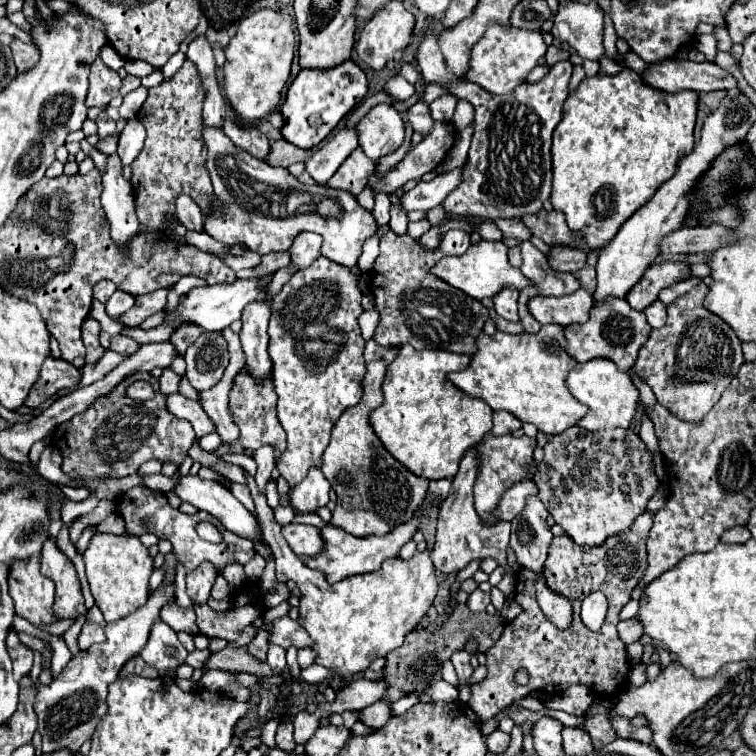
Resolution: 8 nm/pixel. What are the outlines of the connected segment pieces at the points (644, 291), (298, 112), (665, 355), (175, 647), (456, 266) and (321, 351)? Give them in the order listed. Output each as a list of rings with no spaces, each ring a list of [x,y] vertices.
[[[670,260],[670,262],[662,262],[662,264],[652,264],[642,280],[638,282],[638,286],[634,286],[626,300],[634,310],[646,310],[646,306],[654,304],[658,300],[660,290],[686,280],[690,276],[690,266],[686,262],[680,260]]]
[[[352,60],[342,62],[342,66],[334,66],[334,70],[300,70],[288,90],[286,102],[282,104],[282,116],[286,120],[282,136],[298,148],[318,146],[338,126],[338,122],[366,96],[366,92],[366,74]]]
[[[702,282],[670,304],[666,326],[652,330],[634,364],[634,372],[648,382],[658,402],[676,418],[694,424],[702,422],[744,364],[742,342],[722,318],[704,308],[706,294],[708,286]]]
[[[158,622],[154,624],[150,632],[150,640],[146,648],[140,652],[140,656],[148,666],[156,670],[170,670],[180,666],[186,660],[188,652],[180,644],[176,632],[170,630],[170,626],[166,626],[164,622]]]
[[[482,240],[480,244],[472,244],[470,250],[462,256],[448,256],[448,258],[442,258],[434,268],[432,272],[446,280],[450,286],[462,290],[464,294],[472,296],[472,298],[494,298],[494,294],[498,294],[498,290],[506,288],[506,286],[514,286],[516,290],[522,290],[526,286],[532,286],[534,282],[528,280],[520,268],[512,266],[510,260],[508,260],[508,246],[504,242],[486,242]]]
[[[322,256],[306,270],[298,270],[272,298],[268,352],[274,362],[272,376],[278,394],[278,420],[288,434],[288,448],[282,452],[276,468],[290,486],[300,484],[310,466],[322,464],[322,455],[328,446],[334,422],[340,418],[342,410],[356,406],[362,400],[362,378],[366,374],[366,362],[362,356],[364,338],[358,324],[358,316],[364,312],[360,300],[362,292],[358,288],[358,274],[354,274],[352,268],[330,262]]]

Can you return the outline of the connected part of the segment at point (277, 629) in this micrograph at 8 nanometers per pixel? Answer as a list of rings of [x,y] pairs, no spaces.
[[[284,616],[274,620],[272,624],[272,634],[268,638],[270,642],[288,648],[288,646],[296,646],[296,648],[306,648],[310,646],[310,636],[306,634],[306,630],[289,616]]]

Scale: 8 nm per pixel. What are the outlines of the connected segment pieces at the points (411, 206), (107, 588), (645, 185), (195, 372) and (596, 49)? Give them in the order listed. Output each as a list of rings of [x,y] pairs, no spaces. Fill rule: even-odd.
[[[452,170],[448,174],[436,176],[432,182],[418,182],[410,192],[406,192],[404,196],[398,196],[400,208],[404,212],[410,212],[410,210],[426,212],[438,206],[448,196],[448,192],[460,184],[460,174],[462,170]]]
[[[94,534],[88,550],[84,552],[84,562],[92,596],[100,606],[106,622],[120,620],[146,604],[150,594],[148,582],[154,570],[154,560],[148,554],[148,548],[138,538],[116,534]]]
[[[630,68],[608,76],[596,74],[584,78],[576,92],[564,102],[562,120],[552,138],[552,206],[566,214],[566,222],[572,230],[584,232],[586,246],[606,246],[620,226],[656,194],[668,178],[674,176],[678,162],[694,148],[694,126],[698,114],[698,94],[682,90],[678,94],[666,94],[654,90],[642,82],[642,76]]]
[[[212,332],[202,334],[184,354],[188,364],[186,378],[196,390],[210,390],[216,386],[228,366],[228,348],[222,336]]]
[[[562,2],[554,16],[554,26],[560,22],[568,24],[568,32],[558,34],[558,40],[568,42],[586,60],[600,60],[604,56],[604,10],[596,2]]]

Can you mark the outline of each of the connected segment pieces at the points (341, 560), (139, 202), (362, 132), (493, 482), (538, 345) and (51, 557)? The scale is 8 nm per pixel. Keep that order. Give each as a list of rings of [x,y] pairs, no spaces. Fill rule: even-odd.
[[[420,514],[414,516],[410,522],[394,528],[392,532],[384,534],[384,536],[370,536],[370,538],[354,538],[352,534],[348,534],[346,530],[342,528],[334,528],[334,526],[328,526],[326,530],[322,530],[322,538],[324,538],[324,550],[322,554],[318,554],[316,558],[302,558],[302,562],[306,562],[310,568],[314,570],[320,570],[326,574],[328,582],[338,582],[346,576],[352,576],[352,574],[366,574],[366,572],[376,572],[384,560],[390,560],[390,558],[396,558],[400,548],[412,540],[414,532],[418,530],[420,526]]]
[[[186,60],[184,66],[166,82],[156,88],[148,90],[148,100],[144,102],[142,110],[138,112],[138,120],[146,128],[146,142],[138,158],[132,162],[132,186],[136,192],[136,214],[140,220],[142,232],[164,232],[168,226],[168,216],[176,220],[174,202],[178,194],[188,194],[198,202],[198,206],[208,212],[214,202],[214,188],[206,170],[206,148],[202,142],[202,102],[206,100],[206,92],[202,90],[202,76],[198,74],[194,62]]]
[[[378,104],[358,122],[358,144],[370,160],[396,152],[406,136],[406,124],[392,106]]]
[[[510,434],[506,436],[484,436],[480,444],[476,444],[478,452],[480,452],[480,474],[478,474],[478,482],[474,486],[474,506],[480,514],[480,518],[488,524],[494,526],[500,520],[496,518],[494,510],[498,508],[498,502],[502,498],[502,492],[506,492],[514,482],[522,482],[528,480],[528,468],[534,462],[534,448],[536,448],[536,440],[522,436],[522,438],[514,438]]]
[[[548,324],[536,334],[482,334],[476,344],[478,352],[472,356],[470,366],[448,376],[468,396],[484,398],[492,410],[506,410],[522,422],[534,424],[542,434],[560,434],[586,416],[586,406],[566,390],[566,374],[578,362],[566,354],[564,326]]]
[[[48,538],[42,548],[42,574],[56,584],[54,614],[58,618],[78,618],[88,610],[84,606],[84,596],[76,568],[72,560],[56,546],[56,538]]]

